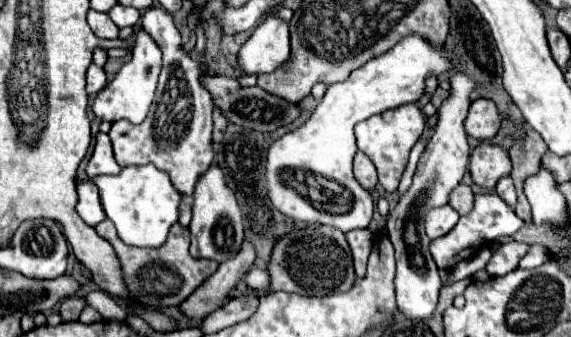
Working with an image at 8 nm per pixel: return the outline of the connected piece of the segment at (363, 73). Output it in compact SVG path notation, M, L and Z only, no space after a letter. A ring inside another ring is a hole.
M410 34L388 54L356 68L348 80L328 86L312 116L300 128L276 138L268 148L264 180L272 206L298 222L330 224L342 232L366 228L374 214L374 200L352 176L352 160L358 152L354 126L378 112L418 102L424 94L424 78L428 74L440 76L450 66L444 48L432 48L418 34Z

